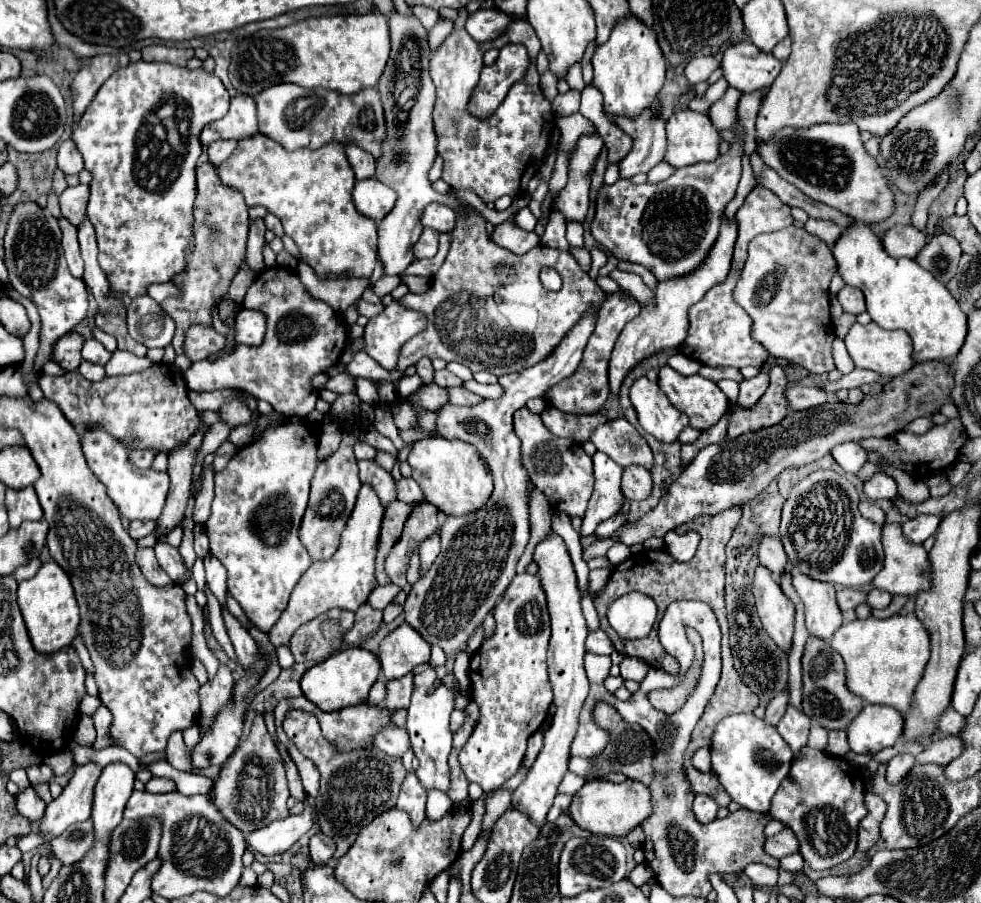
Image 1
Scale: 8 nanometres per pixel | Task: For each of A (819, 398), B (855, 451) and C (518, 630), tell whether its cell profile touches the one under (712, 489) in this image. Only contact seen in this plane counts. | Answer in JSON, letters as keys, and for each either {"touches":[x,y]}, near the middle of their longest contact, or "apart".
{"A":{"touches":[810,408]},"B":{"touches":[843,442]},"C":"apart"}

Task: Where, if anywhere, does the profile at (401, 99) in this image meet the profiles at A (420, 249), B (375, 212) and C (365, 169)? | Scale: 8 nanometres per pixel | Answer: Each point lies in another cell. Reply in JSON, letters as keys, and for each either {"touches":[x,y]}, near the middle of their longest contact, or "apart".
{"A":{"touches":[415,242]},"B":{"touches":[392,190]},"C":{"touches":[375,168]}}

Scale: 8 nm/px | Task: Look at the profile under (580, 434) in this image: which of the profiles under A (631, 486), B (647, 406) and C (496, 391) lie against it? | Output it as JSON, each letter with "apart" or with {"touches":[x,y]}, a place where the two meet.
{"A":"apart","B":"apart","C":"apart"}

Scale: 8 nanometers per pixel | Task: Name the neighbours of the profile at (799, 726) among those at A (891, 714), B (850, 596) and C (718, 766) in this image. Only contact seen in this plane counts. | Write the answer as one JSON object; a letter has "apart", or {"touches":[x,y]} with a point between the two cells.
{"A":"apart","B":"apart","C":{"touches":[784,740]}}

